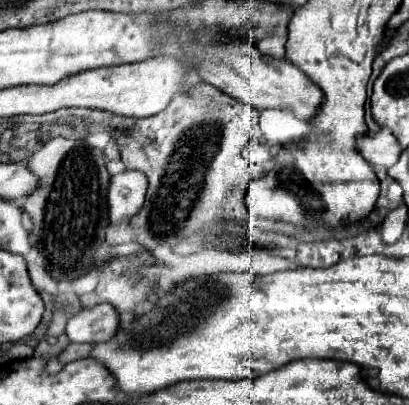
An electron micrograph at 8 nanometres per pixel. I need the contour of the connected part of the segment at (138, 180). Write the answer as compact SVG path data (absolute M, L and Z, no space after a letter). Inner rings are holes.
M124 170L110 178L108 210L112 224L118 224L124 218L132 218L140 210L140 206L144 204L146 186L146 174L138 170Z

